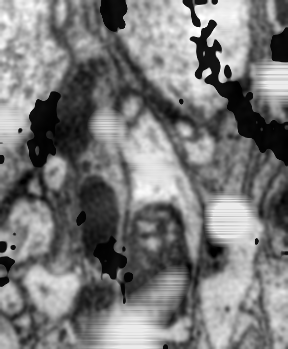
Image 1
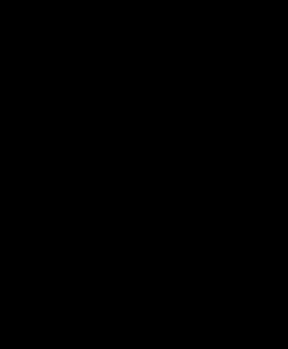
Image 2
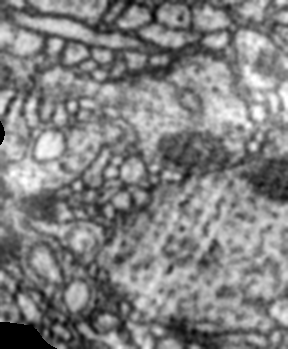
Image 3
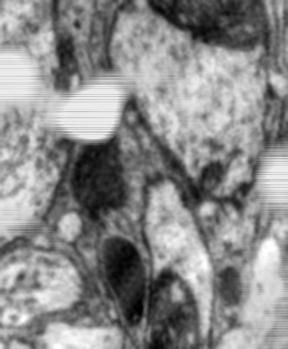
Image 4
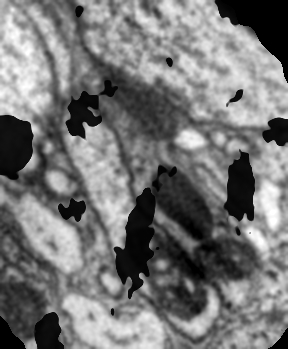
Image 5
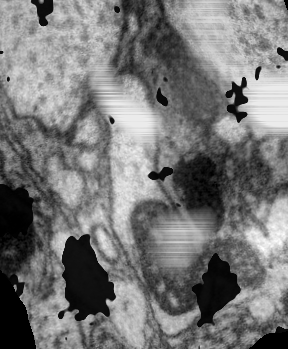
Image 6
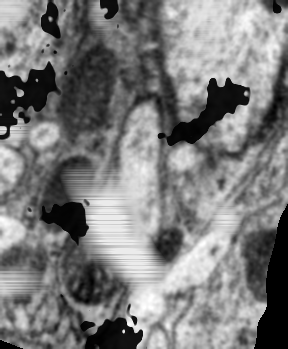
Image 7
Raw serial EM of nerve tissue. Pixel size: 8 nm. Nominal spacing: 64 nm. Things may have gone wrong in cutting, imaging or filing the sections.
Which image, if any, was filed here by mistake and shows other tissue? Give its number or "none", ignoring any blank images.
3

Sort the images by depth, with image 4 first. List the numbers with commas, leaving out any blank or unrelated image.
4, 7, 1, 6, 5

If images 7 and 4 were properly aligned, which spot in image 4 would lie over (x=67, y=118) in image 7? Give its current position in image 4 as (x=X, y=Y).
(x=81, y=202)

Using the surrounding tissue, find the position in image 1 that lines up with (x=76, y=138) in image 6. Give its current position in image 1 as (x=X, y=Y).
(x=199, y=125)

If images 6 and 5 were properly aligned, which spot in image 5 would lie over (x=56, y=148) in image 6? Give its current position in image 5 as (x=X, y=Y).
(x=31, y=205)

